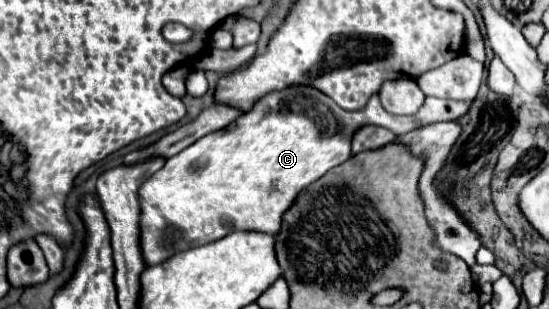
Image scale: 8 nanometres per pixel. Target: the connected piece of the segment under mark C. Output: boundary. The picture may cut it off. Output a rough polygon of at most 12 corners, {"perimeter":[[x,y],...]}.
{"perimeter":[[313,86],[267,94],[139,186],[147,266],[277,234],[365,124]]}

